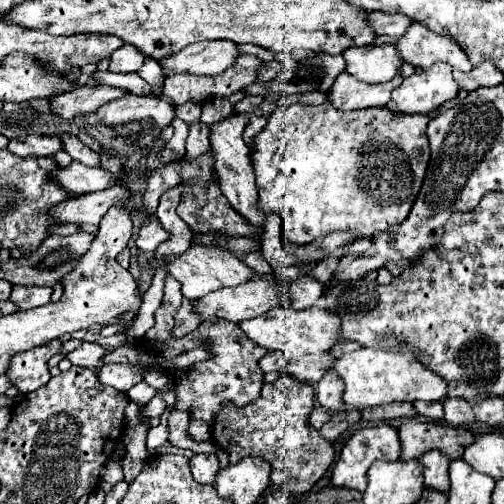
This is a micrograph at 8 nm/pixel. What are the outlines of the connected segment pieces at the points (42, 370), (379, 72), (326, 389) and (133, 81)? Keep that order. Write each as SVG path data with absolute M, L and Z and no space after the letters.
M53 339L43 347L35 347L31 351L17 353L11 359L7 377L19 389L19 393L31 393L31 391L43 387L51 379L47 361L59 351L61 351L61 343L59 343L59 339Z
M365 45L351 47L343 53L347 67L345 71L365 83L391 81L399 73L403 59L393 45Z
M331 369L317 383L317 401L321 407L329 411L339 411L343 405L341 395L343 395L343 381L339 381L339 375L335 373L335 369Z
M95 71L93 77L101 83L101 85L113 85L113 87L123 87L129 89L133 95L149 95L151 87L137 75L137 73L99 73Z

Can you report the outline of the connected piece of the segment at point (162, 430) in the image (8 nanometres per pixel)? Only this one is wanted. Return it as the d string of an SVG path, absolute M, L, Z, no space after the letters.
M167 406L160 417L160 424L147 433L147 455L149 457L151 457L151 453L155 453L157 447L165 445L165 441L167 441L167 435L169 435L167 433L167 419L170 409L175 409L175 407Z

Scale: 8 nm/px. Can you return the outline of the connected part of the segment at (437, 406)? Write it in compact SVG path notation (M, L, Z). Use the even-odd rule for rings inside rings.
M415 401L413 403L417 413L423 415L423 417L429 417L429 419L435 419L435 421L443 421L443 405L441 403L423 403L423 401Z

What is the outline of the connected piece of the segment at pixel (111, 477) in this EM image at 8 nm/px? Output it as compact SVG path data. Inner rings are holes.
M107 461L107 465L103 465L103 473L101 473L101 479L115 485L124 480L124 474L119 462Z

